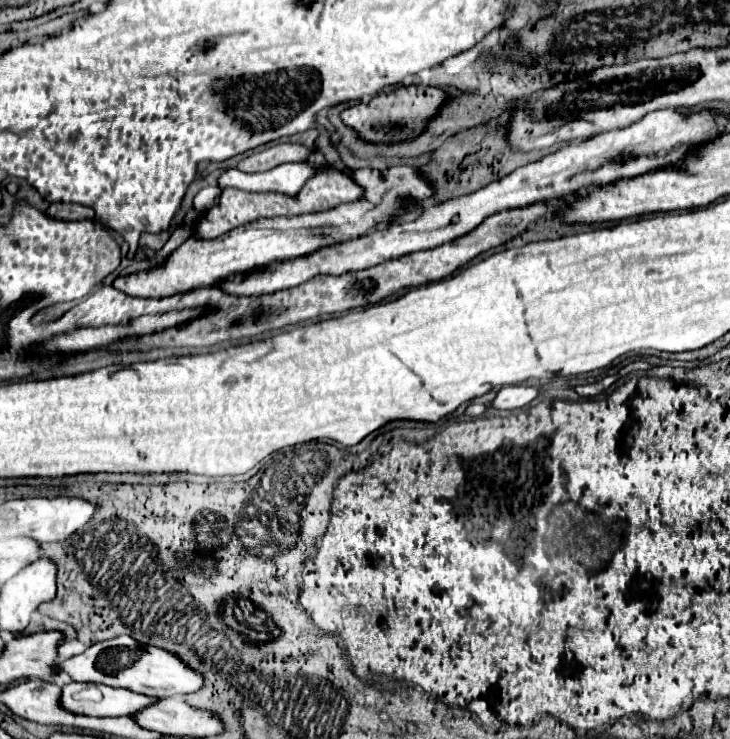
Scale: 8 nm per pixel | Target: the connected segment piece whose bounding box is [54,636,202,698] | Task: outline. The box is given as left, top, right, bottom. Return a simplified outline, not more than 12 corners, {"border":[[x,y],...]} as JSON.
{"border":[[118,636],[56,662],[74,682],[156,698],[202,676],[156,646]]}

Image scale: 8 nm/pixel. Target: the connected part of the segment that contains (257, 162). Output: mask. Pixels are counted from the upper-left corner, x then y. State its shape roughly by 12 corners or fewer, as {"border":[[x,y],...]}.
{"border":[[281,143],[242,159],[236,168],[264,172],[285,162],[306,160],[310,150]]}

